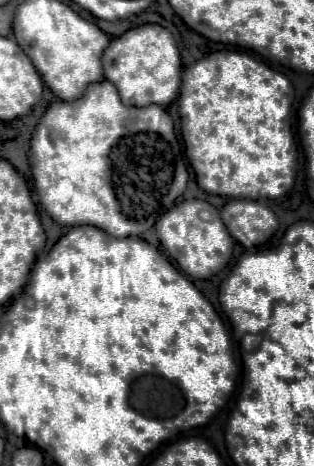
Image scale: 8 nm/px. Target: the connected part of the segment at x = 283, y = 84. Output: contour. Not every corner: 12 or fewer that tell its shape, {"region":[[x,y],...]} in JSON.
{"region":[[246,52],[185,68],[179,115],[197,185],[293,187],[289,79]]}

